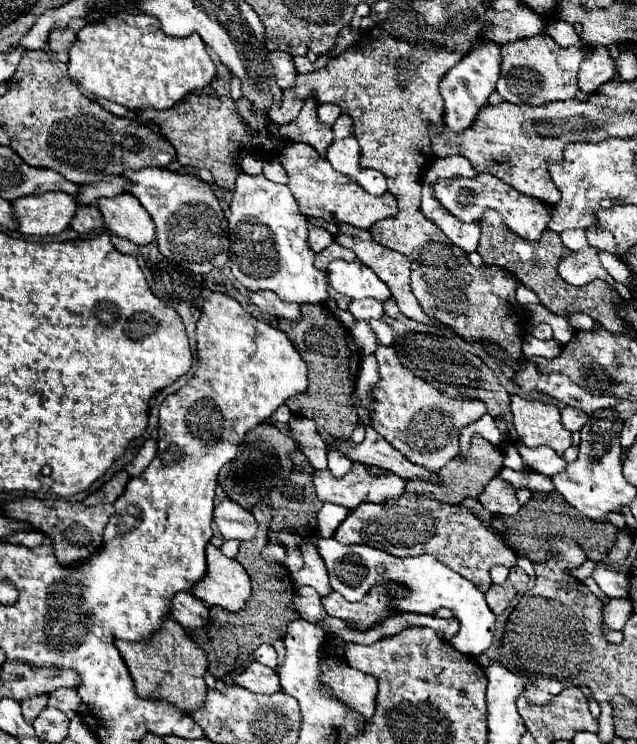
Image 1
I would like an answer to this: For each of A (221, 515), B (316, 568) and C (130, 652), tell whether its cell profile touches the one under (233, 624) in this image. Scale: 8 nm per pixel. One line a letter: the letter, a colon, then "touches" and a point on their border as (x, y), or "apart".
A: touches (258, 527)
B: touches (291, 580)
C: touches (200, 648)

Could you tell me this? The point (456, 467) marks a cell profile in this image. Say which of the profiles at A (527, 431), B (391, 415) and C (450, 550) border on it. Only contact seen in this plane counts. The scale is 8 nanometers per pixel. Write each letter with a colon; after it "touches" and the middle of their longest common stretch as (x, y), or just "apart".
A: apart
B: touches (445, 465)
C: touches (431, 498)

